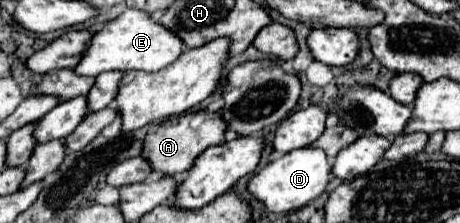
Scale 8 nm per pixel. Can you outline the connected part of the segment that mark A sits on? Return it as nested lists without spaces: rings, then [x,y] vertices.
[[[188,112],[174,118],[168,118],[166,122],[158,124],[154,132],[148,132],[142,146],[142,158],[146,158],[152,166],[152,170],[162,172],[166,176],[176,176],[186,172],[190,164],[194,162],[194,156],[198,152],[204,152],[208,146],[216,146],[224,142],[226,126],[222,124],[222,116],[218,112]]]

